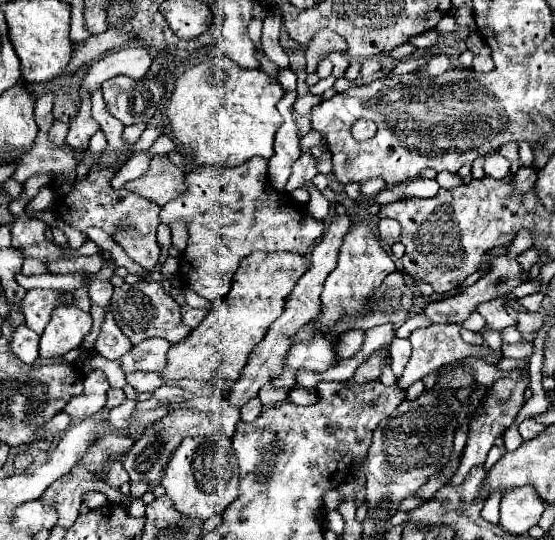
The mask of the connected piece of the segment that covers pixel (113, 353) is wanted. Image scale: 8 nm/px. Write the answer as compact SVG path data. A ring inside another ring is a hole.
M108 312L106 320L102 324L102 334L96 342L98 354L102 354L108 360L118 360L126 352L130 352L130 348L132 348L132 342L122 334L122 330L114 324L114 318Z

